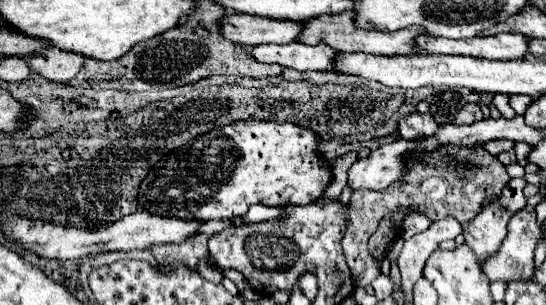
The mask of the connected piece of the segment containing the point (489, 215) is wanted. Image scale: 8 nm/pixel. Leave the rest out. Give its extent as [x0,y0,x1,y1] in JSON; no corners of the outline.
[464,179,526,257]

